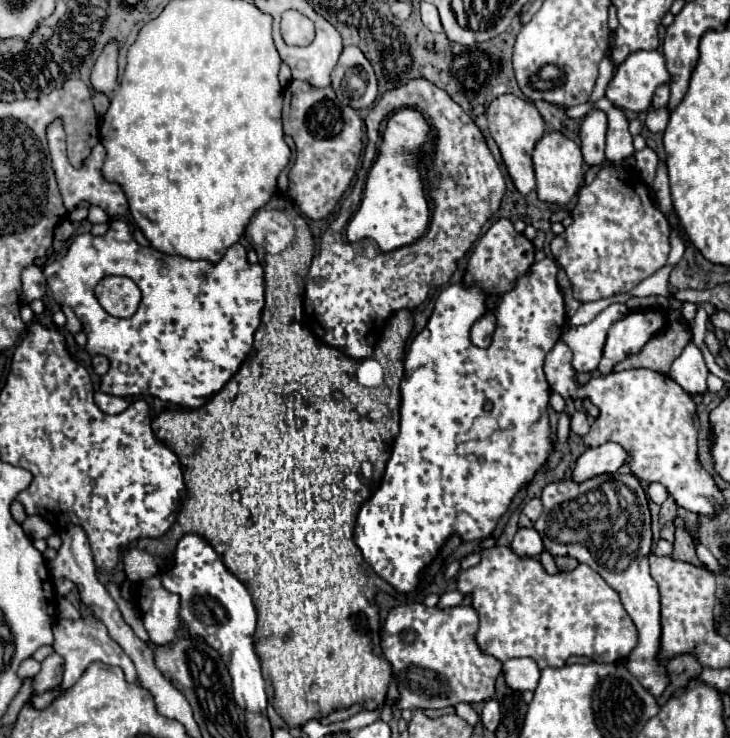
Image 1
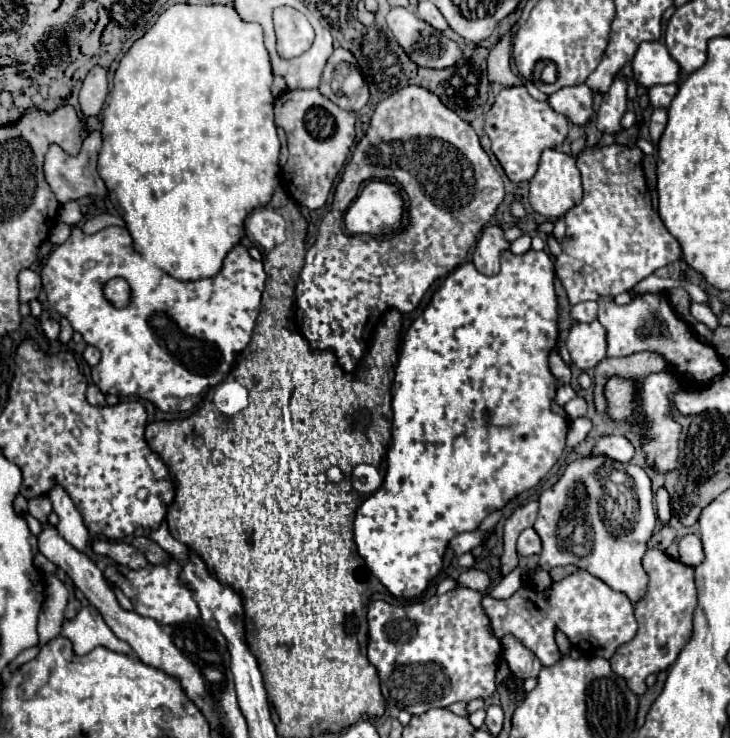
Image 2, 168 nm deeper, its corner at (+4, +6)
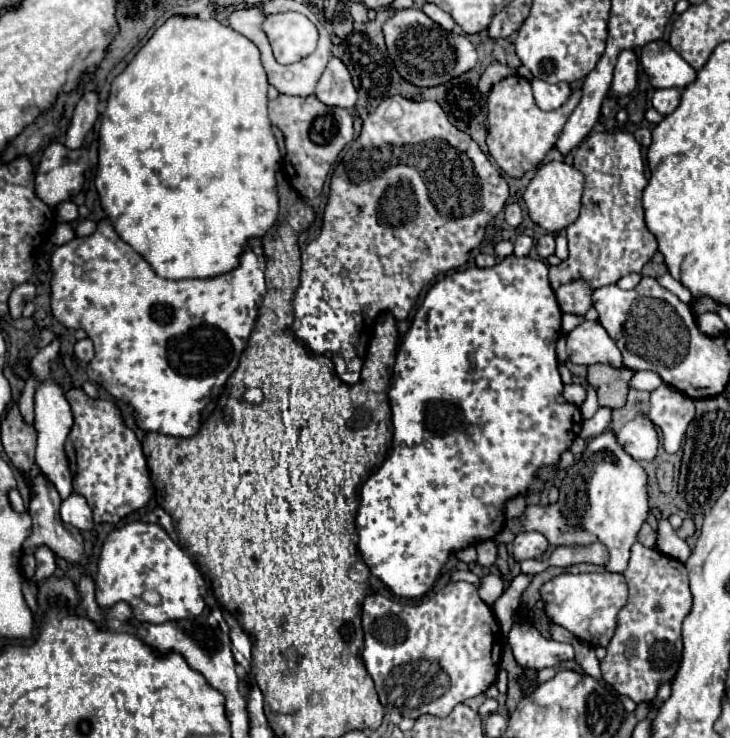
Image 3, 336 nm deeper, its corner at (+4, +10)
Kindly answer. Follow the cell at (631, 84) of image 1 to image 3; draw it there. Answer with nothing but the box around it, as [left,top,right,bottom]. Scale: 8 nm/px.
[641,39,697,89]

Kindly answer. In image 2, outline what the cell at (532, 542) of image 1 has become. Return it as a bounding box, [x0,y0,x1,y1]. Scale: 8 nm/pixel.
[517,529,541,555]

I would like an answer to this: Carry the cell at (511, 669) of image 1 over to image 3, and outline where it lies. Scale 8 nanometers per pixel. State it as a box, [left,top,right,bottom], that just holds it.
[505,623,575,671]

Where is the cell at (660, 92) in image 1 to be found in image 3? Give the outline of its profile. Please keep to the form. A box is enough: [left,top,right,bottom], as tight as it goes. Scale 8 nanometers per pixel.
[653,87,681,115]

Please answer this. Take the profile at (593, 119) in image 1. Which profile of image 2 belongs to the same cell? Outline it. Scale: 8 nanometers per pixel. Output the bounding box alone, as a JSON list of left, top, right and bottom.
[547,85,593,125]

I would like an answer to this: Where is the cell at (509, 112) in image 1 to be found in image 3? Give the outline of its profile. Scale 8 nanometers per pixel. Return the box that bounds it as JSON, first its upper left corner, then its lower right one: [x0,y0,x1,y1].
[487,75,581,177]

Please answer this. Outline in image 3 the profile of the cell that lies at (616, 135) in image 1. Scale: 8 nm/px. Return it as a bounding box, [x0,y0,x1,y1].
[609,51,637,97]

